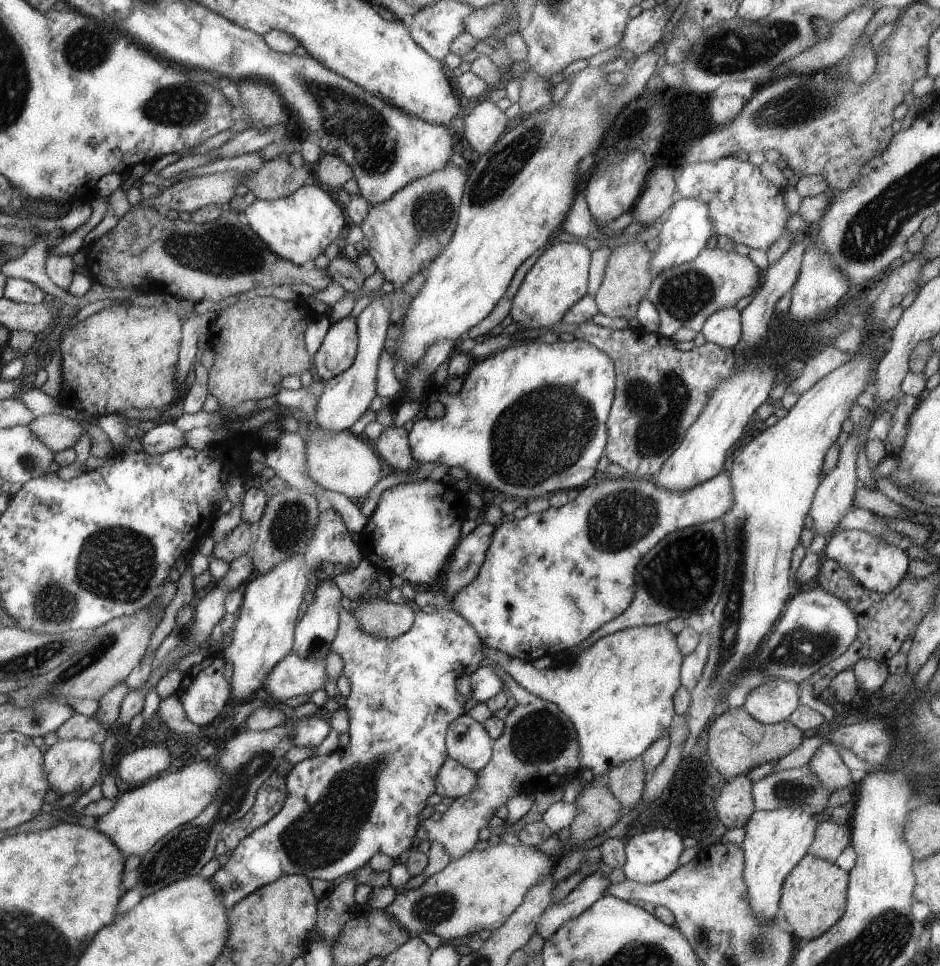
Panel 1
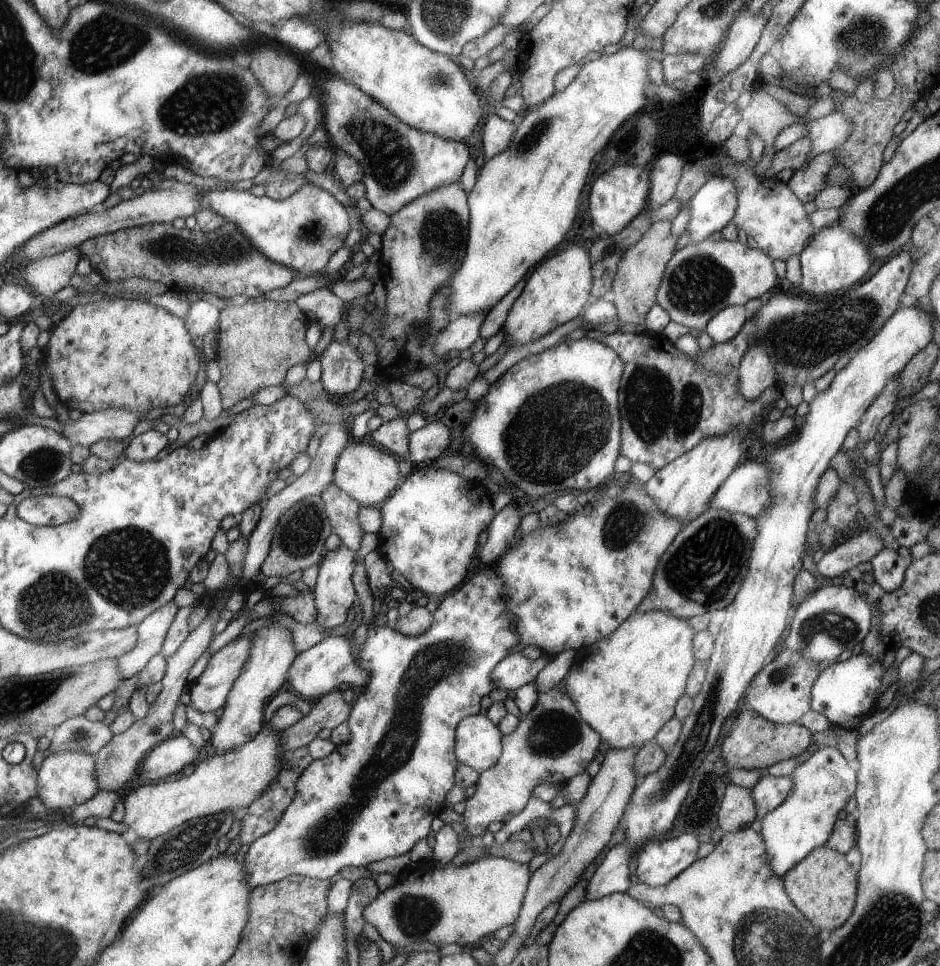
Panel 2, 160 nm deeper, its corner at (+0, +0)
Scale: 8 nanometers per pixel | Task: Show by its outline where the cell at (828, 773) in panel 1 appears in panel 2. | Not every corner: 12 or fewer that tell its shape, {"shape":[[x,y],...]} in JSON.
{"shape":[[836,747],[792,772],[794,790],[760,819],[783,879],[826,845],[857,773]]}

